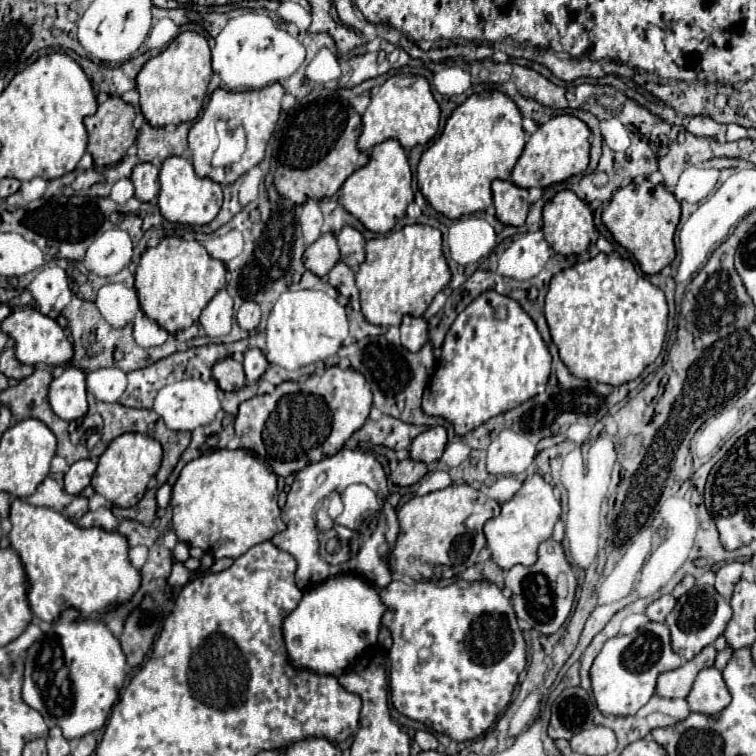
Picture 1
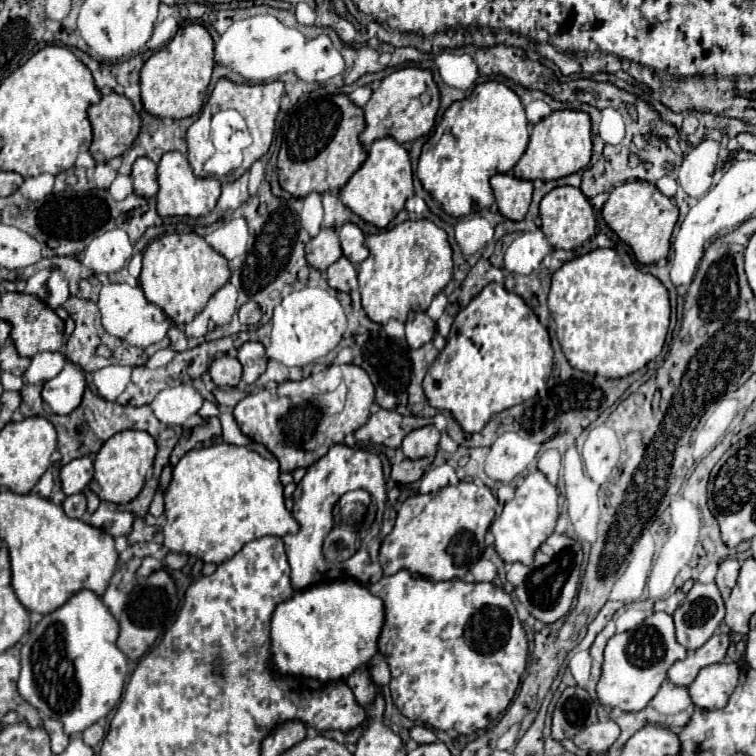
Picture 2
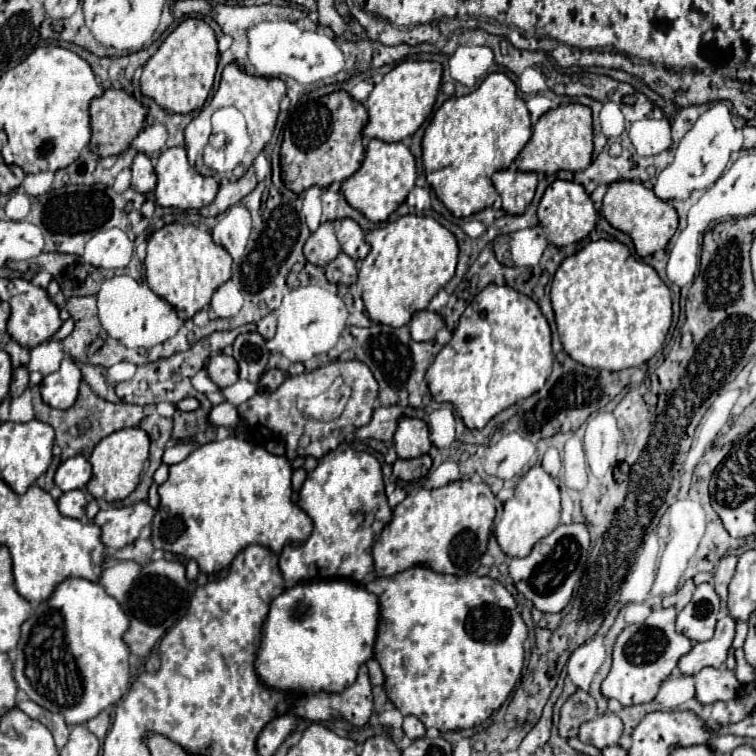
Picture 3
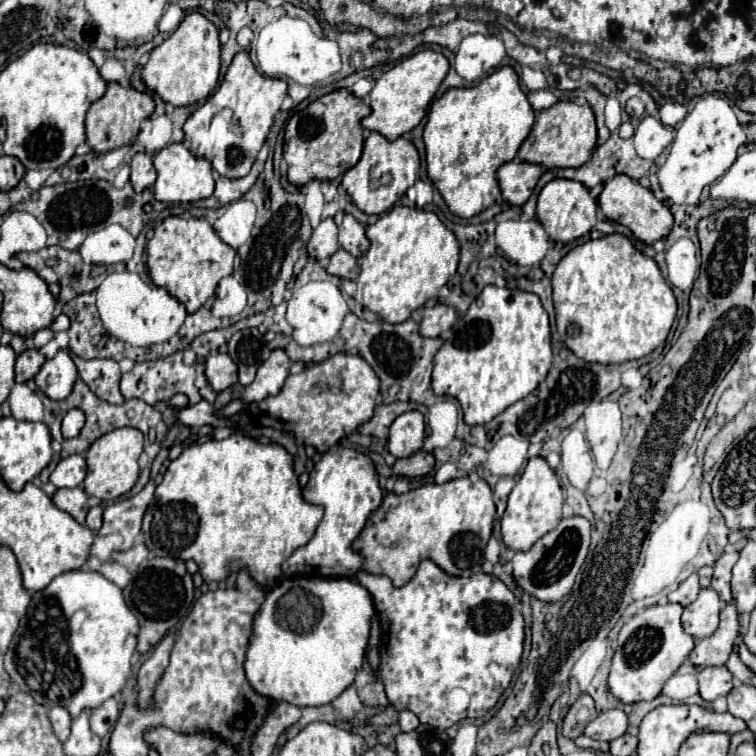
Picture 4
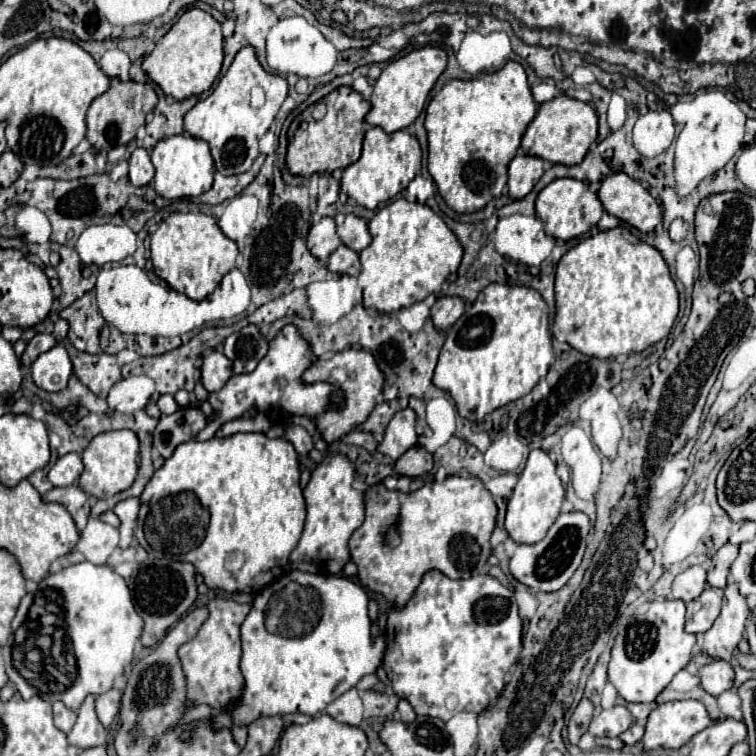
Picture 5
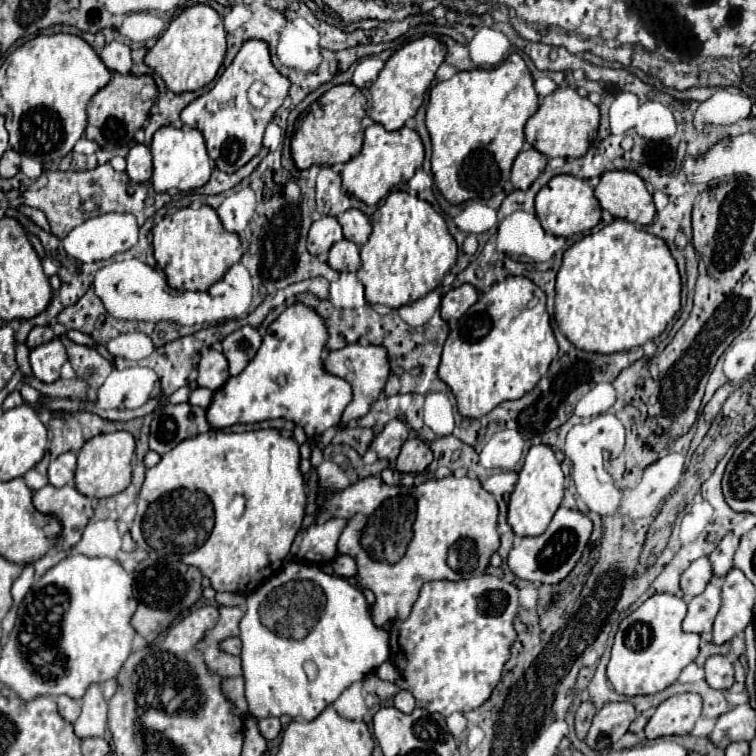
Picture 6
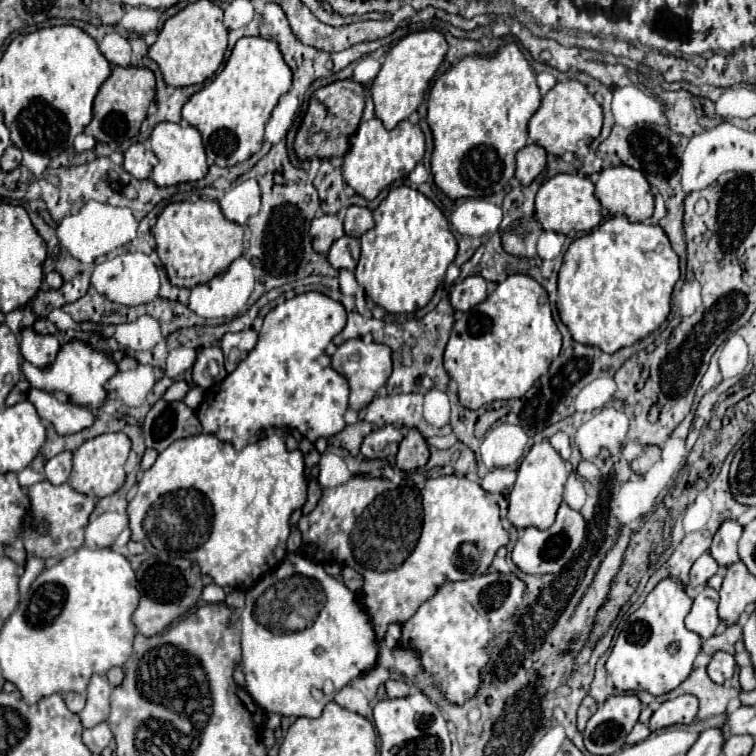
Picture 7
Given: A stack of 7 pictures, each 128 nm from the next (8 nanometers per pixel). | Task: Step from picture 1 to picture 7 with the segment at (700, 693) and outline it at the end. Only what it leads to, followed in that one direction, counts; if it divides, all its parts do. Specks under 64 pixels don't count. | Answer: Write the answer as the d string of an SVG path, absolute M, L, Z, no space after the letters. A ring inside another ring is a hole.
M716 652L708 664L708 676L716 684L726 684L732 678L734 670L736 670L736 662L734 656L728 652Z

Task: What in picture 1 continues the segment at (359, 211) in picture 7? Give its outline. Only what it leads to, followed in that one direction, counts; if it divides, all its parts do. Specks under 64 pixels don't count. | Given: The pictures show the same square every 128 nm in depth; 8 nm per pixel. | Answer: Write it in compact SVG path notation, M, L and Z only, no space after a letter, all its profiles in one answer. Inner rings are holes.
M352 226L342 228L342 232L338 234L338 246L340 246L342 262L348 264L350 268L360 266L364 262L364 258L366 258L364 244L366 244L366 240L356 228L352 228Z

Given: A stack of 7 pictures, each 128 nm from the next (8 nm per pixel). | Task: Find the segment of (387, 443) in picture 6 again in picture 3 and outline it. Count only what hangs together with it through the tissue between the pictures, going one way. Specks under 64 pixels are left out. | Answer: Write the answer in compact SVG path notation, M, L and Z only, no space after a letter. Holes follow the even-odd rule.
M402 418L394 432L394 448L398 458L416 458L428 454L428 426L420 418Z

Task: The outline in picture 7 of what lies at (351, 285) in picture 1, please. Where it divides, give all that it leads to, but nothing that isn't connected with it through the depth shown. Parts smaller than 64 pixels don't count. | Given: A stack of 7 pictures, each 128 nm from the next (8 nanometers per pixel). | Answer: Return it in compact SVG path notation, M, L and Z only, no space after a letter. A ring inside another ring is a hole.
M342 236L340 240L336 240L328 252L328 262L332 264L332 268L336 270L354 270L358 264L358 256L360 256L360 242L358 238L352 236Z

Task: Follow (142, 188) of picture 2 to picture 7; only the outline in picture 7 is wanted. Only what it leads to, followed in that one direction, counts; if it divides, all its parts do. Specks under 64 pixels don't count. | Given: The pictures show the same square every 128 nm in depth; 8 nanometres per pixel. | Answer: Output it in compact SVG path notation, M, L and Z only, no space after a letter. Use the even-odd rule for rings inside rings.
M132 144L124 152L124 170L132 174L136 180L144 180L150 176L154 164L158 164L158 158L152 150L148 150L144 144Z

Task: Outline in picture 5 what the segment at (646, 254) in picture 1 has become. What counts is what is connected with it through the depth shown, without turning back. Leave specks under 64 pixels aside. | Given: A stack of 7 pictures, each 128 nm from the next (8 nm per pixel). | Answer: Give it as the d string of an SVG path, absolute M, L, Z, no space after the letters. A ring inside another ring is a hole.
M614 172L602 180L598 198L608 214L640 232L652 232L662 220L662 208L652 194L624 172Z

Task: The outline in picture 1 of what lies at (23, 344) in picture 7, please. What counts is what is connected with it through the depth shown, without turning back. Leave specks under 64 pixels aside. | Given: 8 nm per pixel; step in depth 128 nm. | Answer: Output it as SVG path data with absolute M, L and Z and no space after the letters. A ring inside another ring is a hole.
M68 366L62 376L54 378L48 390L48 402L56 416L62 420L78 420L86 414L86 372L76 366Z

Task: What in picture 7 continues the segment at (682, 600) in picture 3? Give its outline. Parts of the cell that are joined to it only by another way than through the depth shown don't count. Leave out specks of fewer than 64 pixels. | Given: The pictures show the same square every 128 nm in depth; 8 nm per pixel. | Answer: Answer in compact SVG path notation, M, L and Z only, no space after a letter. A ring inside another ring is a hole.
M704 552L704 554L696 560L696 564L692 566L692 580L690 580L688 590L692 590L692 588L698 586L698 584L706 584L708 578L712 578L712 576L718 574L718 572L722 572L720 564L710 556L710 552Z

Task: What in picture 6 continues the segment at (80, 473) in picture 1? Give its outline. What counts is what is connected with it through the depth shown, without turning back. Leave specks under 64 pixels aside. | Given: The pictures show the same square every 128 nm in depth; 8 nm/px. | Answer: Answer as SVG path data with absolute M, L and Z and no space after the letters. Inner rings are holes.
M72 452L60 454L48 466L48 480L52 486L70 484L74 480L74 470L76 470L76 454L72 454Z

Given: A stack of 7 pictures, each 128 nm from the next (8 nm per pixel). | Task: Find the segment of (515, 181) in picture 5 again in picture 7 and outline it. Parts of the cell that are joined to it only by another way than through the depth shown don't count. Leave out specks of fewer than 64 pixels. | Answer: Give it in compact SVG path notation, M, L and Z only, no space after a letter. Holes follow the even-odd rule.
M528 144L516 154L516 178L530 184L546 168L546 150L538 144Z

